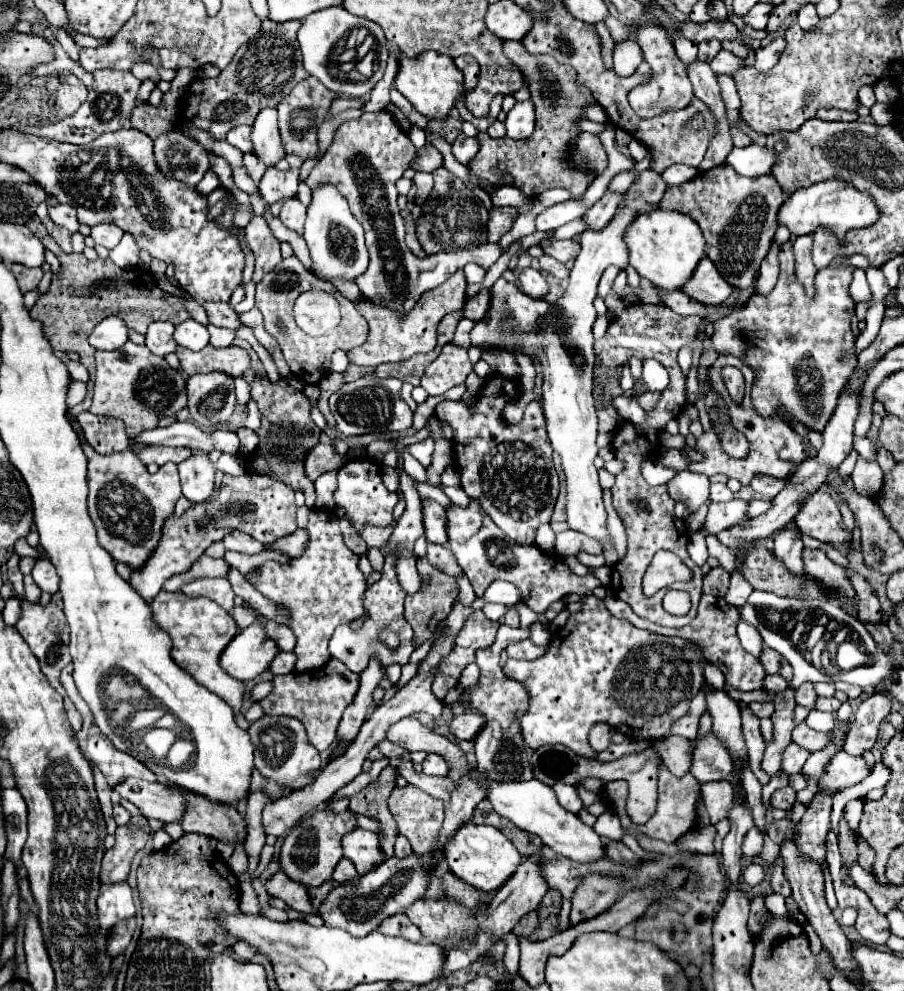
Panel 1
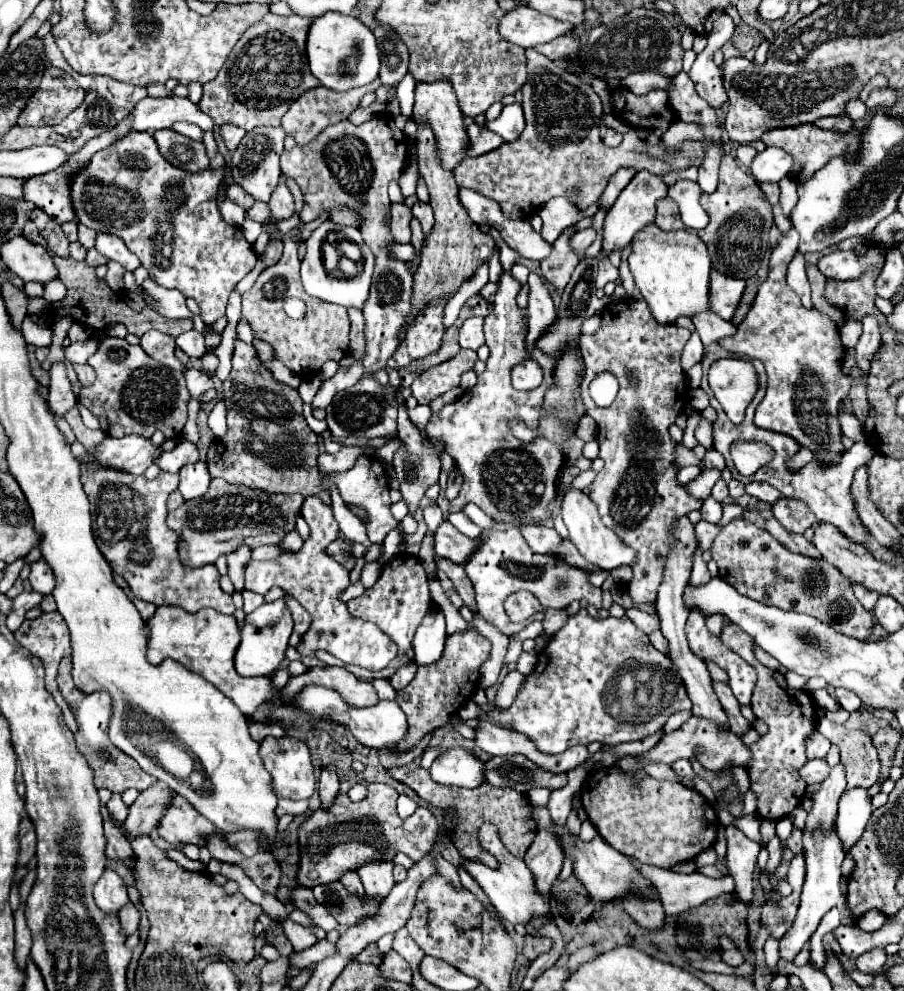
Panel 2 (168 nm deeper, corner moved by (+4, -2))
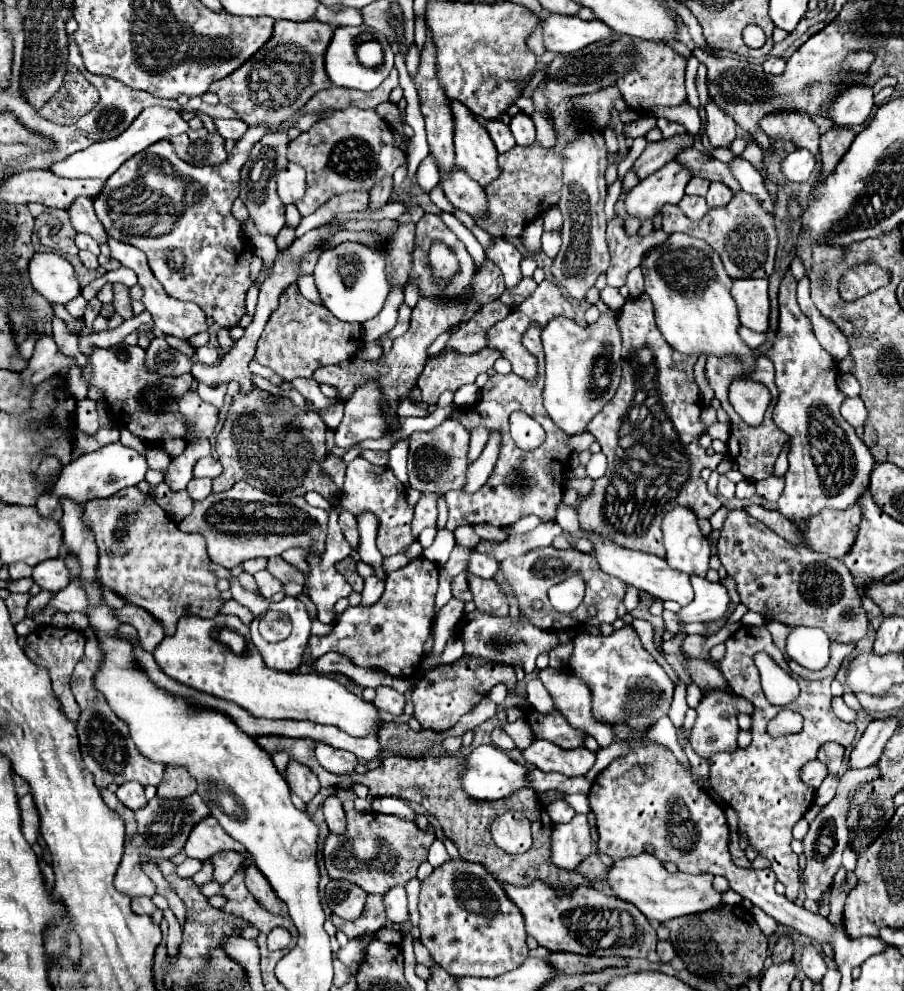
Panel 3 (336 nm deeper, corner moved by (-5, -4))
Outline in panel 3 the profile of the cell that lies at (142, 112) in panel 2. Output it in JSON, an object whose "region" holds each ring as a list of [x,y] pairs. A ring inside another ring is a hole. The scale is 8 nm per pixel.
{"region":[[[152,106],[152,108],[142,110],[142,114],[132,122],[132,126],[124,134],[120,134],[118,138],[96,142],[90,148],[80,150],[80,152],[56,162],[52,166],[52,172],[58,176],[64,176],[64,178],[102,178],[102,180],[108,180],[134,154],[146,150],[154,142],[170,140],[178,134],[184,134],[186,130],[188,130],[188,122],[184,122],[178,112],[174,112],[170,108],[162,108],[162,106]]]}

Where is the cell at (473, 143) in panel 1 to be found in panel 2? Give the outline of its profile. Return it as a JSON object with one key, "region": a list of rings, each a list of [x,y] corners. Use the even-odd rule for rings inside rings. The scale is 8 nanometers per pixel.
{"region":[[[477,124],[467,126],[467,152],[465,152],[467,158],[491,152],[501,144],[503,144],[503,140],[495,132],[479,128]]]}

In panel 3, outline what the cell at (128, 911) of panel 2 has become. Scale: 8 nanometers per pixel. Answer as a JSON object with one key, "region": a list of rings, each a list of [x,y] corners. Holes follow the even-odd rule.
{"region":[[[140,896],[140,898],[132,898],[132,910],[136,914],[152,914],[156,910],[156,906],[152,904],[152,900],[148,896]]]}

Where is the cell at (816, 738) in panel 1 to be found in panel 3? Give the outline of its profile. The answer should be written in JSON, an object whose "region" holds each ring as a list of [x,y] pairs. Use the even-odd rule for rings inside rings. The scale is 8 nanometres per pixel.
{"region":[[[826,742],[818,750],[818,760],[828,766],[830,774],[838,776],[842,772],[842,766],[844,766],[844,754],[846,754],[844,746],[840,746],[836,742]]]}

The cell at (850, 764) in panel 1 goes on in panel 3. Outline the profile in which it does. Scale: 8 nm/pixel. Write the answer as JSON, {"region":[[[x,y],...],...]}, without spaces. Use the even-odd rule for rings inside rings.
{"region":[[[812,760],[812,762],[808,762],[806,766],[802,766],[802,770],[800,770],[800,780],[802,780],[804,784],[812,786],[812,788],[818,788],[818,786],[822,784],[822,780],[826,778],[826,774],[828,774],[826,766],[820,764],[818,760]]]}

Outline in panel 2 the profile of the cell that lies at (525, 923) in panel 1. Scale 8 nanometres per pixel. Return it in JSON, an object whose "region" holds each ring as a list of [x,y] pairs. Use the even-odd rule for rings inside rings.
{"region":[[[525,934],[525,944],[523,944],[523,954],[533,960],[537,954],[547,952],[551,948],[551,938],[545,936],[535,936],[535,934]]]}

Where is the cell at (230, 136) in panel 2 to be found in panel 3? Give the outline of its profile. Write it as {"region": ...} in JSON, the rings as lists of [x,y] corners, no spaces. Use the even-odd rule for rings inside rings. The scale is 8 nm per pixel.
{"region":[[[212,118],[212,120],[214,120],[214,126],[216,126],[218,134],[226,140],[228,138],[238,140],[248,130],[248,126],[242,120],[222,120],[222,118]]]}

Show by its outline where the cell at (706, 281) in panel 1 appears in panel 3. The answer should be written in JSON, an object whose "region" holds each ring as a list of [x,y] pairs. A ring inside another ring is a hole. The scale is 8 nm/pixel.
{"region":[[[734,280],[732,296],[740,310],[740,322],[756,332],[768,332],[770,298],[768,280]]]}

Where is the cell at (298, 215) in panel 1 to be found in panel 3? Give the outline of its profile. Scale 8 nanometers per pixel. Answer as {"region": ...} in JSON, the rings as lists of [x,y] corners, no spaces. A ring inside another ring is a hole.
{"region":[[[288,162],[276,176],[278,182],[278,196],[284,204],[294,204],[304,196],[306,188],[306,172],[302,166]]]}

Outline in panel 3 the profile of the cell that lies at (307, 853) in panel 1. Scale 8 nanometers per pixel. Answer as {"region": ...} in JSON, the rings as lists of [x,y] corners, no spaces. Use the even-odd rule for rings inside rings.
{"region":[[[352,800],[344,802],[348,830],[342,836],[330,834],[324,844],[326,870],[332,880],[348,880],[368,894],[384,896],[392,886],[404,886],[416,876],[418,866],[426,860],[428,848],[434,842],[432,832],[422,832],[416,824],[396,816],[374,814],[374,820],[360,820]]]}

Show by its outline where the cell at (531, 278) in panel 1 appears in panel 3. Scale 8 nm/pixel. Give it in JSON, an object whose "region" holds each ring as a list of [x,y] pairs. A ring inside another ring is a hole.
{"region":[[[608,310],[604,312],[598,322],[592,326],[578,326],[576,322],[568,318],[554,318],[544,330],[542,330],[542,342],[546,352],[546,384],[544,384],[544,408],[552,422],[566,432],[568,436],[576,436],[586,432],[588,422],[614,398],[620,378],[622,378],[622,366],[620,366],[620,328],[616,326],[616,318],[620,312]]]}

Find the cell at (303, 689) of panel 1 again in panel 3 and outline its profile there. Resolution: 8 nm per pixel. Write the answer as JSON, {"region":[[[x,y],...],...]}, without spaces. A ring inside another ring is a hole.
{"region":[[[378,686],[376,692],[378,692],[374,700],[376,708],[390,712],[394,716],[404,714],[404,696],[402,694],[398,694],[394,688],[388,688],[388,686]]]}

